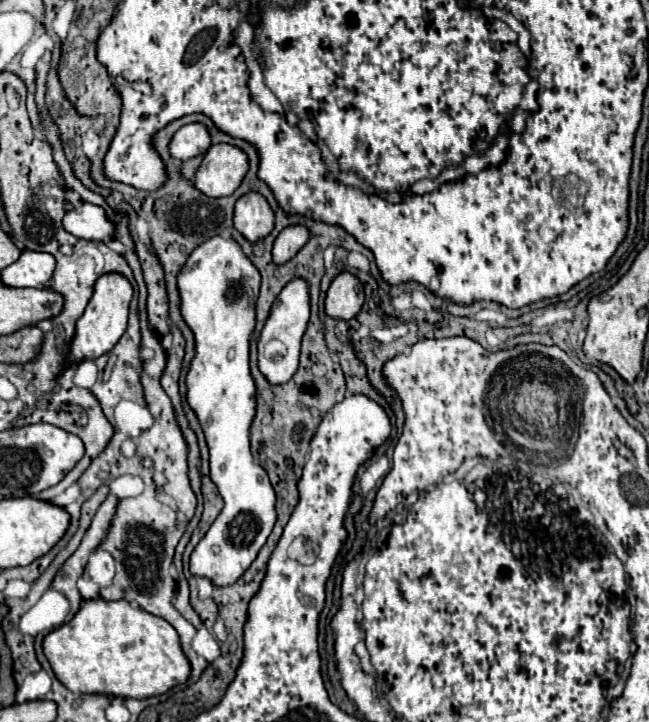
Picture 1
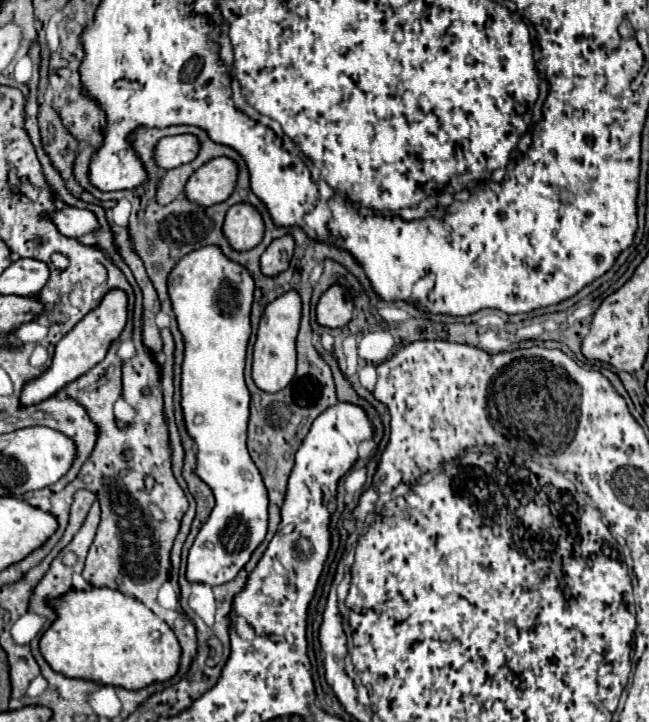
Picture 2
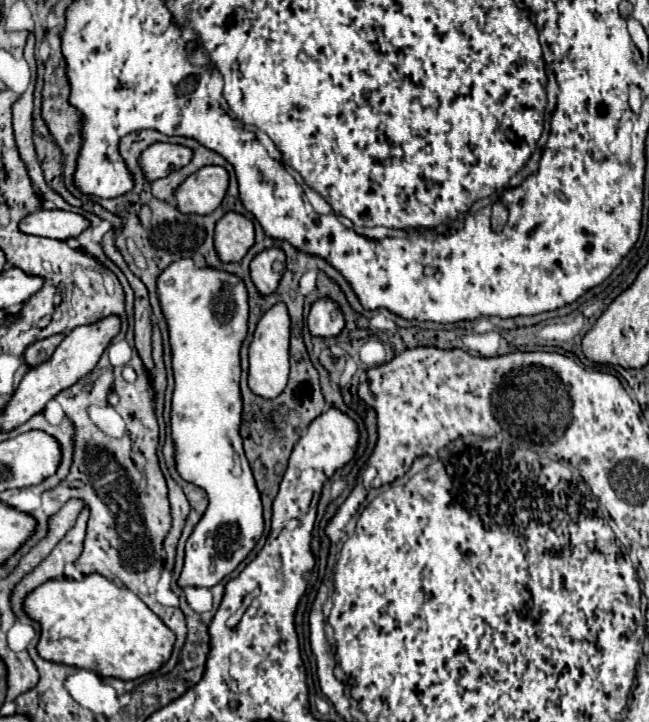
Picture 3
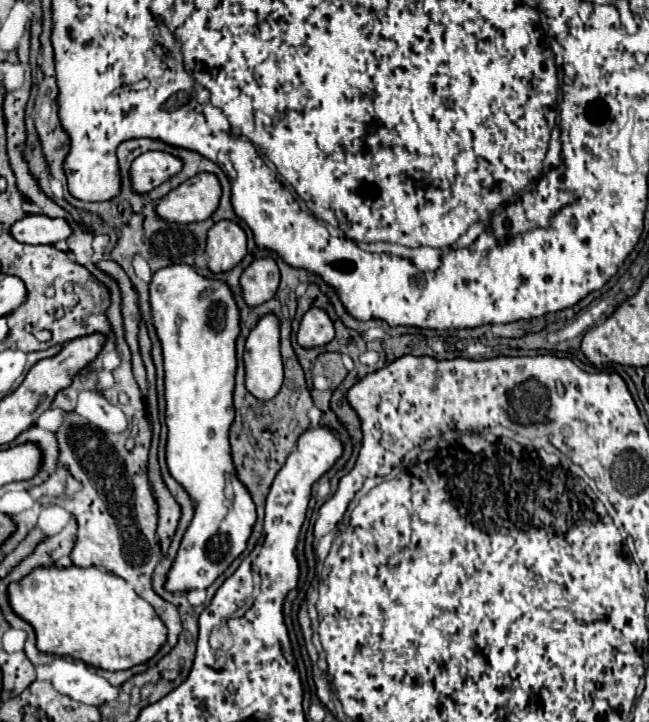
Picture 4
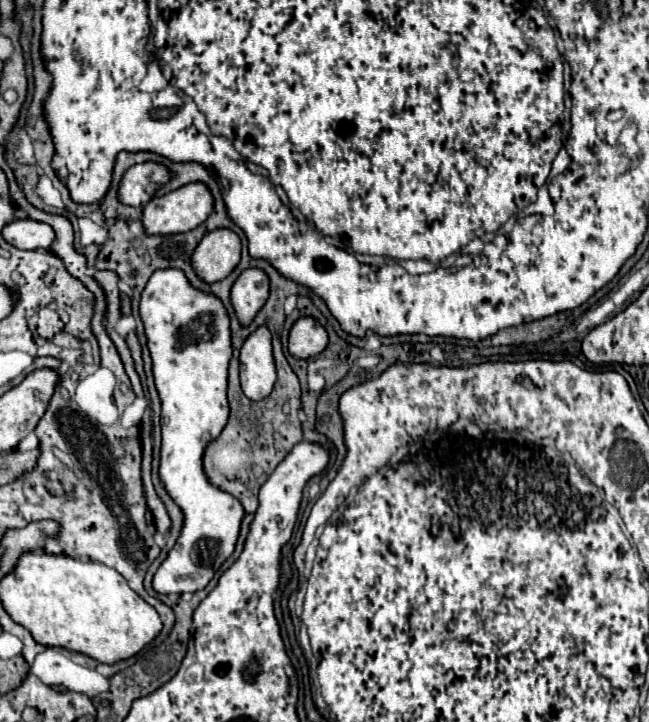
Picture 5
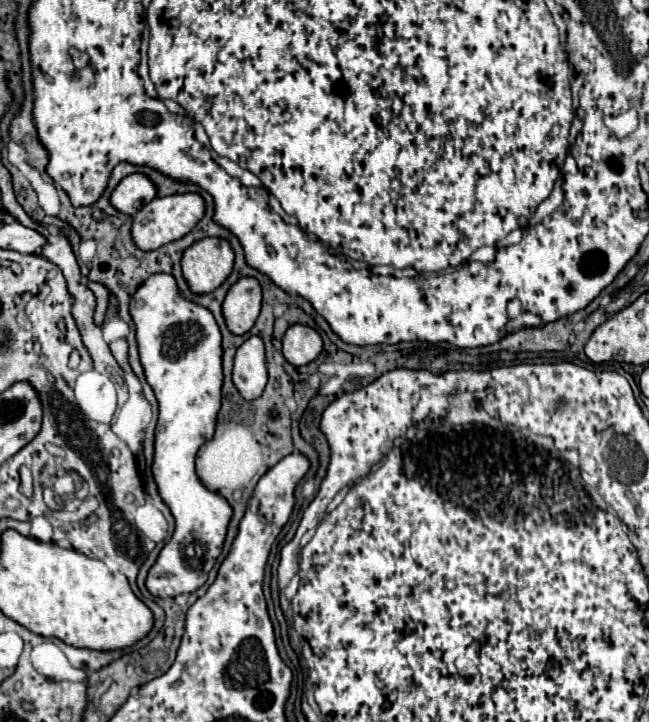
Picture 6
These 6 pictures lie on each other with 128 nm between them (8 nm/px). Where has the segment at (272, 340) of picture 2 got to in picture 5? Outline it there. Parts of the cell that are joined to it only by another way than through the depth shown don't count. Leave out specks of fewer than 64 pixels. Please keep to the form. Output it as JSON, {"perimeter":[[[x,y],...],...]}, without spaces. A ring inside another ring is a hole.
{"perimeter":[[[268,326],[256,328],[240,350],[240,382],[250,400],[266,398],[276,384],[276,362]]]}

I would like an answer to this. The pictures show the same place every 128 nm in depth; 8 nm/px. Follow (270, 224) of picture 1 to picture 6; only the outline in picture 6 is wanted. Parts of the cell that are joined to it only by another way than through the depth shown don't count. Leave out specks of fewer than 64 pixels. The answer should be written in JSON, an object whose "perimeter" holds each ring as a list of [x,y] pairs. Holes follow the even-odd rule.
{"perimeter":[[[204,238],[182,256],[182,274],[196,294],[216,290],[232,272],[234,250],[224,238]]]}

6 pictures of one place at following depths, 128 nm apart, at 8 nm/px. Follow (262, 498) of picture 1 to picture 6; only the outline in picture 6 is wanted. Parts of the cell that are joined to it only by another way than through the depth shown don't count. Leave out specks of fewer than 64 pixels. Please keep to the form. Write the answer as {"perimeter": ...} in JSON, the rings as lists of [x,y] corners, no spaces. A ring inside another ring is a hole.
{"perimeter":[[[164,272],[150,276],[134,294],[130,302],[130,314],[136,324],[136,338],[138,338],[138,350],[140,350],[140,362],[144,366],[144,374],[148,384],[152,386],[160,414],[156,424],[156,444],[154,444],[154,464],[152,474],[158,486],[158,492],[164,500],[164,504],[170,508],[172,516],[176,518],[176,530],[170,538],[170,542],[162,548],[156,564],[150,568],[146,578],[146,588],[152,596],[166,598],[166,596],[178,596],[184,592],[196,592],[206,580],[208,572],[212,570],[216,558],[220,556],[226,540],[226,530],[232,518],[232,506],[222,498],[204,488],[200,484],[196,470],[194,470],[194,458],[198,448],[210,440],[216,432],[216,420],[220,412],[220,400],[222,400],[222,334],[218,328],[216,318],[208,308],[186,300],[180,296],[176,288],[174,276],[168,276]]]}

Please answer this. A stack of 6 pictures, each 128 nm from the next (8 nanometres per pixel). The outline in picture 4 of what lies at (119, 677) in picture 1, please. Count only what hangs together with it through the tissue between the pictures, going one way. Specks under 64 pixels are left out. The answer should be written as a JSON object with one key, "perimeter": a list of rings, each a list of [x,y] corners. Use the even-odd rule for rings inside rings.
{"perimeter":[[[78,566],[36,568],[20,582],[8,586],[8,598],[12,610],[22,620],[32,624],[32,628],[36,630],[36,640],[38,640],[36,646],[40,648],[40,652],[82,660],[84,664],[94,668],[116,672],[116,670],[128,670],[146,664],[160,652],[160,648],[166,644],[168,638],[166,626],[144,598],[140,598],[122,578],[94,566],[92,568],[78,568]]]}

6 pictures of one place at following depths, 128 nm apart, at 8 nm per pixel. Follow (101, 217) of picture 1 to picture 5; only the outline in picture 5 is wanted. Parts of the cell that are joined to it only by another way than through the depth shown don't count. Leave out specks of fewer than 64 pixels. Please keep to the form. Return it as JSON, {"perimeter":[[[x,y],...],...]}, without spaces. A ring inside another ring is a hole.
{"perimeter":[[[12,220],[10,224],[4,226],[2,236],[6,238],[8,244],[22,248],[22,250],[38,250],[38,248],[50,248],[56,234],[54,230],[36,220]]]}

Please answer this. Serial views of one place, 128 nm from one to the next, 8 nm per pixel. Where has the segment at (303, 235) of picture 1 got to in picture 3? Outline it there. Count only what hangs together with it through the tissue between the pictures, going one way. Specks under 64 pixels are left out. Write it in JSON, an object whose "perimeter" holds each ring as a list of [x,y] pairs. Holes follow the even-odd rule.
{"perimeter":[[[268,248],[260,252],[250,264],[250,276],[260,294],[272,294],[286,270],[286,256],[282,248]]]}

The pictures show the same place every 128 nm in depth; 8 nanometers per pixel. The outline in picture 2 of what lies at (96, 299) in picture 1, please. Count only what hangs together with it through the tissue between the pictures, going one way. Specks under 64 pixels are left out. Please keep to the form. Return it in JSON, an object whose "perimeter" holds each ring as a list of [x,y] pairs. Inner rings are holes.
{"perimeter":[[[112,288],[106,292],[106,296],[100,300],[100,304],[88,312],[56,346],[56,354],[52,358],[50,368],[40,374],[36,380],[30,380],[20,396],[22,404],[38,404],[50,396],[54,396],[58,390],[62,390],[66,384],[70,384],[72,380],[80,378],[82,374],[86,374],[94,364],[98,364],[100,360],[104,360],[108,348],[112,346],[112,342],[120,336],[120,332],[126,326],[126,314],[128,314],[128,296],[124,290],[120,288]]]}

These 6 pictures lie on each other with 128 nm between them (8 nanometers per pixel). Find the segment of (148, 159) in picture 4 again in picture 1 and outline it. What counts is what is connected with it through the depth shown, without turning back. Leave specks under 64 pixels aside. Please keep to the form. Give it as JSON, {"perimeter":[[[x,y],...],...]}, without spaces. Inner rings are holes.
{"perimeter":[[[194,122],[194,124],[186,124],[182,126],[172,142],[170,142],[170,154],[184,162],[188,158],[194,158],[194,156],[200,156],[204,154],[212,144],[212,138],[210,138],[210,132],[206,130],[204,124],[200,122]]]}

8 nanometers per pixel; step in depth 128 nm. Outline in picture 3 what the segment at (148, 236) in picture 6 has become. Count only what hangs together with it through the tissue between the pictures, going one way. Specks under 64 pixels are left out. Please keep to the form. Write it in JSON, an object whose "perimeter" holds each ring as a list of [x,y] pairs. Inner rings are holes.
{"perimeter":[[[204,166],[190,174],[176,190],[178,210],[184,214],[214,212],[228,190],[228,172],[224,166]]]}

